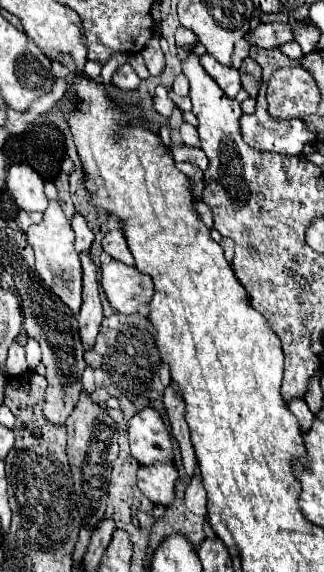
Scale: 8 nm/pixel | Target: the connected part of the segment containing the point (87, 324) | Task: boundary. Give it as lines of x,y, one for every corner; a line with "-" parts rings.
89,251
81,253
81,265
83,265
83,305
81,305
81,313
77,321
79,321
81,341
85,349
89,349
95,343
95,337
99,333
99,325
103,319
103,307
99,301
97,267

